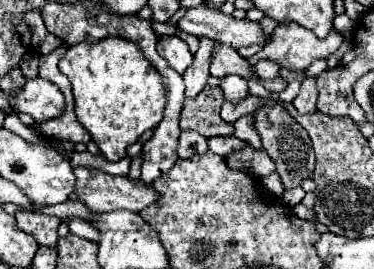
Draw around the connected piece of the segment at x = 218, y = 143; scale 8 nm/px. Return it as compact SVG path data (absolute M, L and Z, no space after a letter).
M214 136L208 140L208 146L210 146L210 152L222 156L222 158L228 158L232 152L236 150L242 150L248 142L236 138L236 136Z

